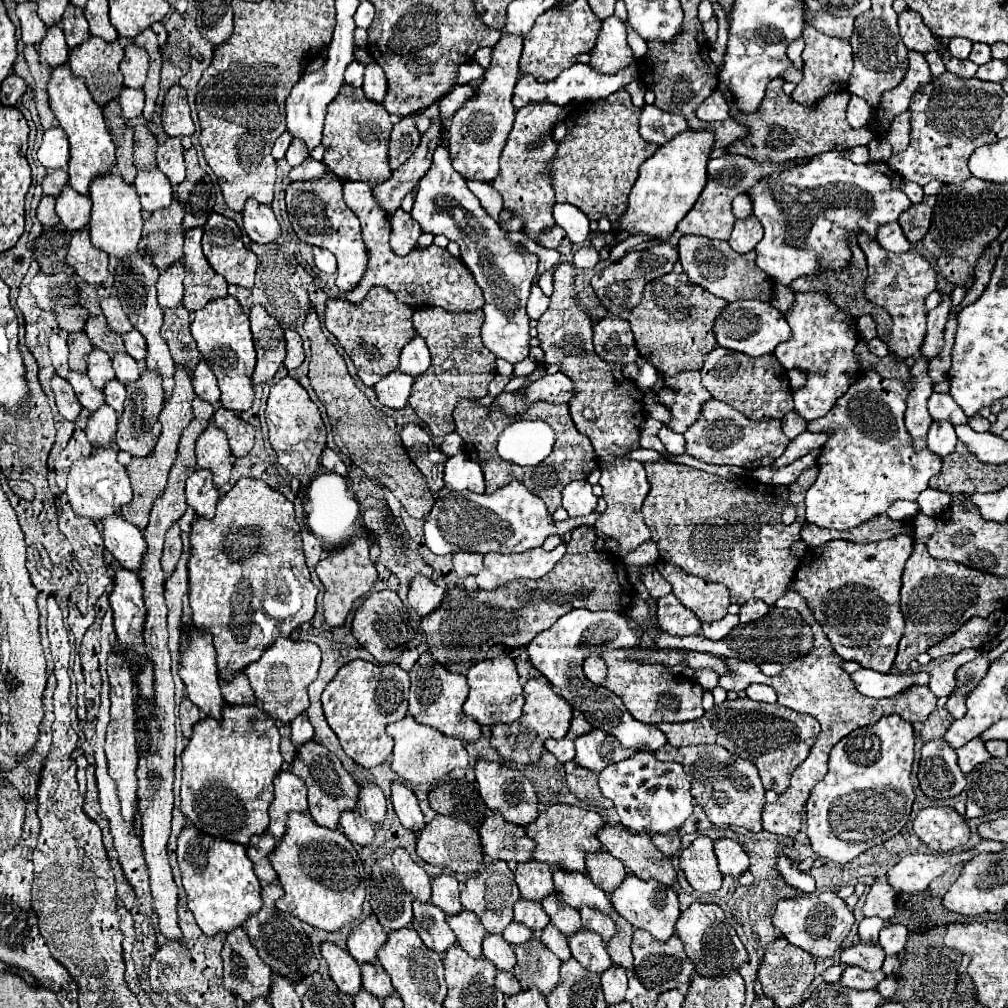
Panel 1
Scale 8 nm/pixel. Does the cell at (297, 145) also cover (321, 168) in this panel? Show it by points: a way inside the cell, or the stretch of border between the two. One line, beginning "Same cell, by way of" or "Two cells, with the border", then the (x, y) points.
Two cells, with the border (291, 167), (300, 166), (300, 164), (302, 164), (302, 162), (304, 162), (304, 160), (306, 160), (308, 156), (310, 156)

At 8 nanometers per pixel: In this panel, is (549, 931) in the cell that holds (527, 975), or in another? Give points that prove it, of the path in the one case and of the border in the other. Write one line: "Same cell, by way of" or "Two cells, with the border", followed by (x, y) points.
Two cells, with the border (538, 936), (538, 938), (542, 941), (542, 944), (544, 944), (544, 946), (546, 946), (548, 950), (551, 950), (563, 963)

